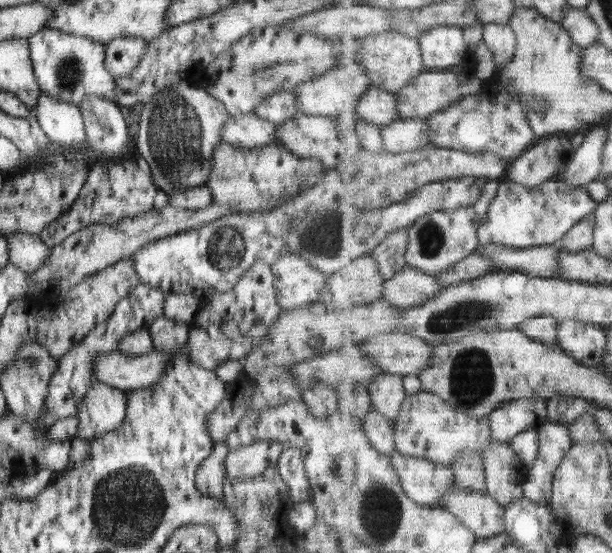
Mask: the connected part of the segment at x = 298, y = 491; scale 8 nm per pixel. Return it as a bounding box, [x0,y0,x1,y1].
[276,446,312,502]

